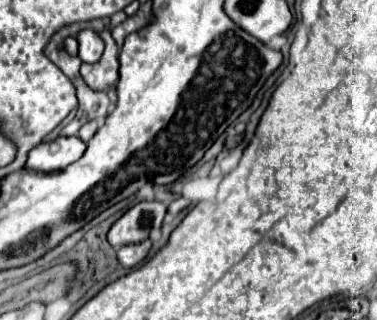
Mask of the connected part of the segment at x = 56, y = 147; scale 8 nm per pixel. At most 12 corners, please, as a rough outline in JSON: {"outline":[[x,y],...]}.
{"outline":[[58,137],[28,153],[26,169],[60,171],[78,161],[86,143]]}

